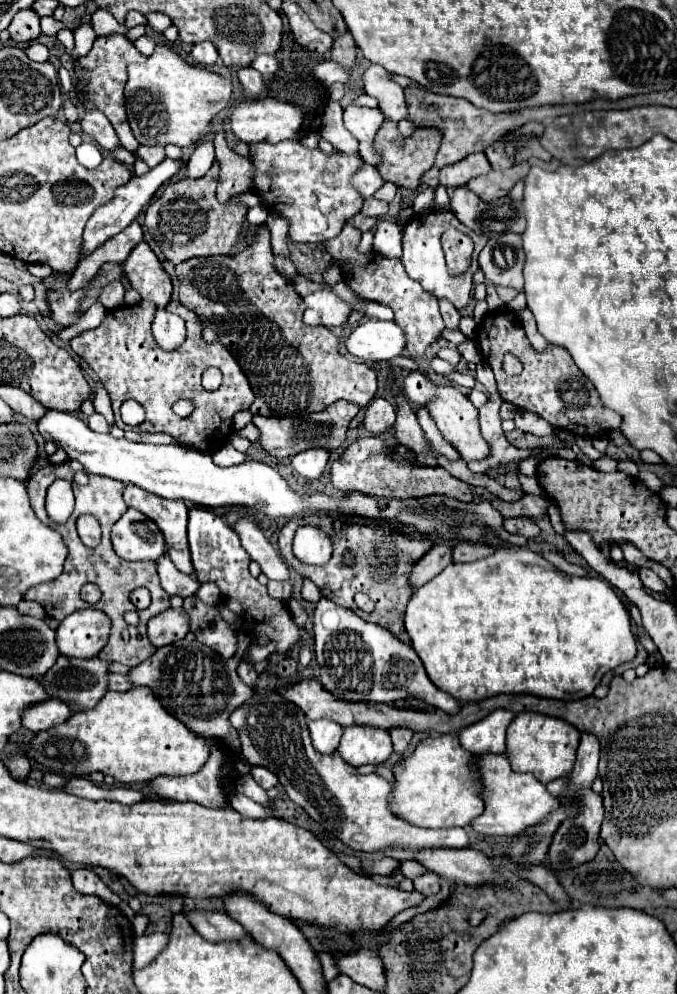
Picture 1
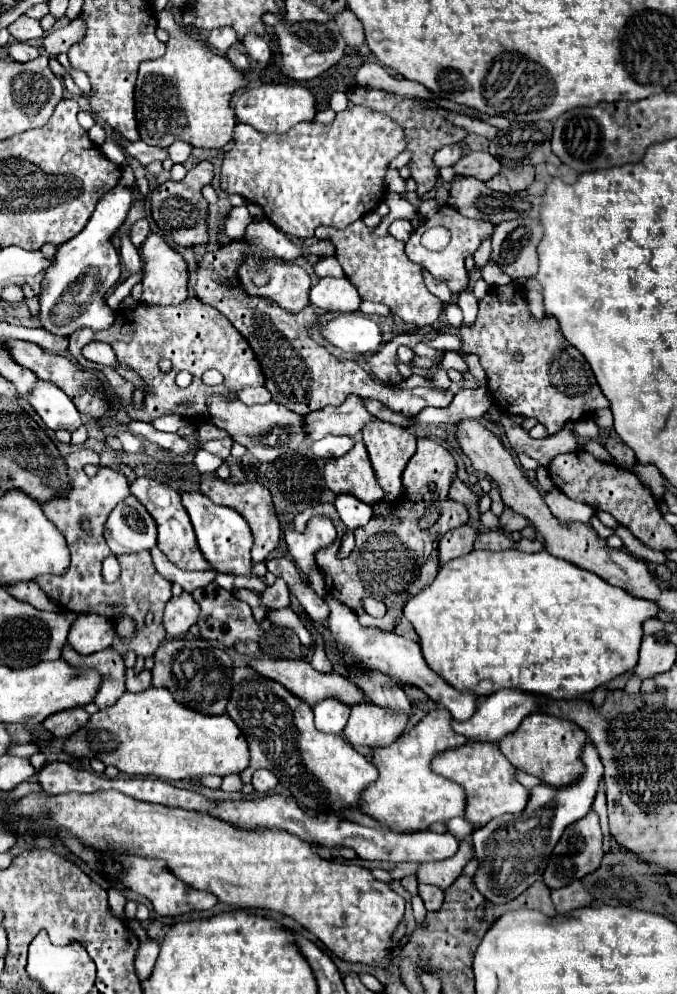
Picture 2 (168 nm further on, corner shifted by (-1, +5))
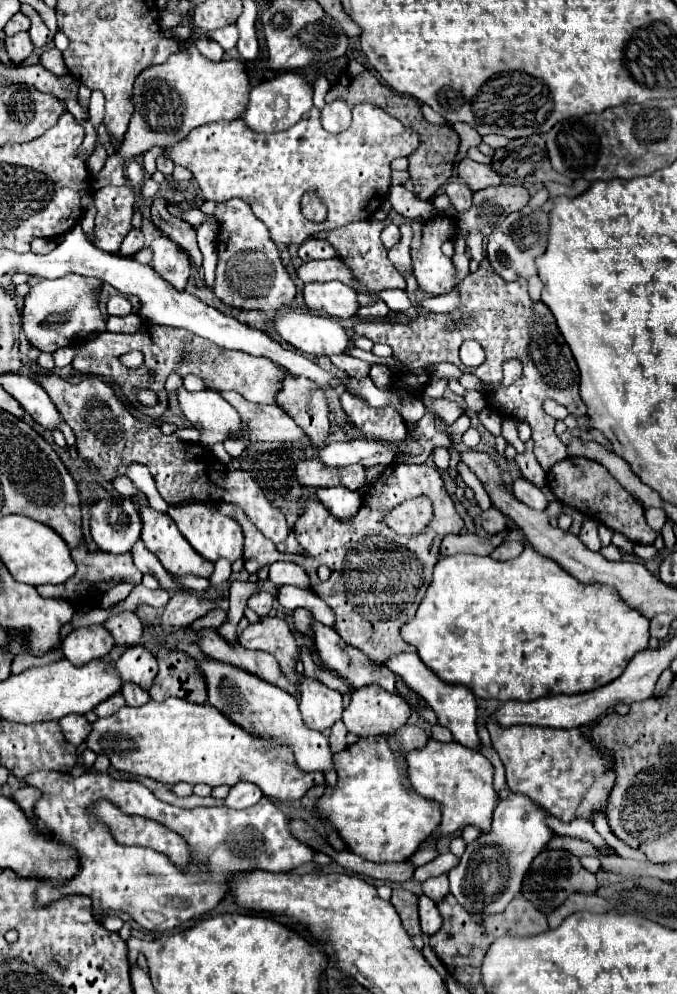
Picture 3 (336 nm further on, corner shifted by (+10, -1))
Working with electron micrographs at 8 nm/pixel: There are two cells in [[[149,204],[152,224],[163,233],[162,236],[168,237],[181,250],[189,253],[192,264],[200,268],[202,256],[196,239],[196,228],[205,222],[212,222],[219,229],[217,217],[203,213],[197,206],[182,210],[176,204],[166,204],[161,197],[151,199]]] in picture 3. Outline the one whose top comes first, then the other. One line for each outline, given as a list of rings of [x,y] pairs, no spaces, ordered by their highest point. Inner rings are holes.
[[[161,197],[151,199],[150,201],[151,222],[162,236],[171,239],[181,250],[186,251],[191,256],[191,262],[200,268],[202,266],[202,256],[196,239],[196,228],[189,222],[176,217],[168,211],[168,206]]]
[[[169,203],[167,204],[167,206],[170,213],[189,222],[189,224],[194,228],[199,227],[199,225],[205,222],[212,222],[212,224],[216,226],[217,229],[220,228],[220,223],[217,220],[217,217],[214,216],[214,214],[207,215],[203,213],[203,211],[199,210],[197,206],[192,209],[188,209],[187,211],[180,209],[180,207],[176,206],[176,204],[173,203]]]

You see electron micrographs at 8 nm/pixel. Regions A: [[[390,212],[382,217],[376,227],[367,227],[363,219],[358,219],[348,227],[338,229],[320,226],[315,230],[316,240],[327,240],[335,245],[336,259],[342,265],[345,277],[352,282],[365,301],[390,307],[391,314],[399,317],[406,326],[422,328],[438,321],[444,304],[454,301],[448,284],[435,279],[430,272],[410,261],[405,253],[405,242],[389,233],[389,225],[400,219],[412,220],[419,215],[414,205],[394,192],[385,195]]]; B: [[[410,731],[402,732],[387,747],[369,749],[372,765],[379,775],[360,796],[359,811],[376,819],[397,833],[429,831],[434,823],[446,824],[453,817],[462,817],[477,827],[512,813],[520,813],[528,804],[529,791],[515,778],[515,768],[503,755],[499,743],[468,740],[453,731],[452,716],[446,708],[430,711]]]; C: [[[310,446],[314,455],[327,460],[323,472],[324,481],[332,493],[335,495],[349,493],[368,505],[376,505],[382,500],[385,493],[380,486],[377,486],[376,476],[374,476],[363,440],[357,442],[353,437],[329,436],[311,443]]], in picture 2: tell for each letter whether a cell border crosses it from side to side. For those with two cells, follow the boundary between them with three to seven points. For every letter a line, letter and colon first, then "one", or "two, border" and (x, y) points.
A: two, border (421, 268), (420, 272), (423, 283), (443, 305)
B: two, border (469, 741), (441, 750), (429, 765), (434, 772), (455, 782), (463, 790), (464, 817)
C: two, border (357, 442), (342, 456), (332, 457), (327, 460)

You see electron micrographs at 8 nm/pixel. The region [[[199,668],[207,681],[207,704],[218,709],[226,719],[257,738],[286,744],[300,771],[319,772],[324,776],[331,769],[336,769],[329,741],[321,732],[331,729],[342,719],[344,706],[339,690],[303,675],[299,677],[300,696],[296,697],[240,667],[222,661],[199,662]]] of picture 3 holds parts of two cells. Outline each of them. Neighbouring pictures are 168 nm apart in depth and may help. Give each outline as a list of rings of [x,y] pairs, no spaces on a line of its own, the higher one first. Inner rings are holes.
[[[222,661],[199,662],[199,668],[207,681],[207,704],[218,709],[226,719],[257,738],[286,744],[294,757],[295,766],[300,771],[319,772],[324,776],[331,769],[336,769],[334,754],[329,749],[327,737],[320,731],[305,726],[299,709],[299,697],[286,693],[272,683],[266,683],[240,667]]]
[[[304,675],[299,680],[298,702],[305,726],[320,732],[331,729],[334,723],[342,719],[342,693]]]

